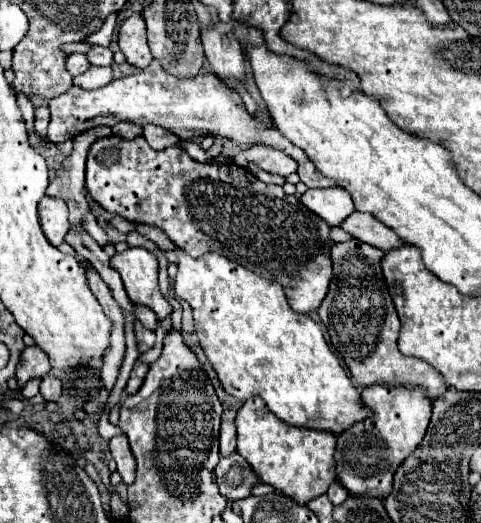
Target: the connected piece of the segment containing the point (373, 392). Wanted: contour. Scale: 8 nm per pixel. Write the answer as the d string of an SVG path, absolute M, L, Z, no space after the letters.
M374 384L362 390L362 402L372 408L372 416L352 424L338 434L336 480L350 496L384 500L392 492L392 476L398 466L420 446L432 412L432 402L418 388L382 388Z

